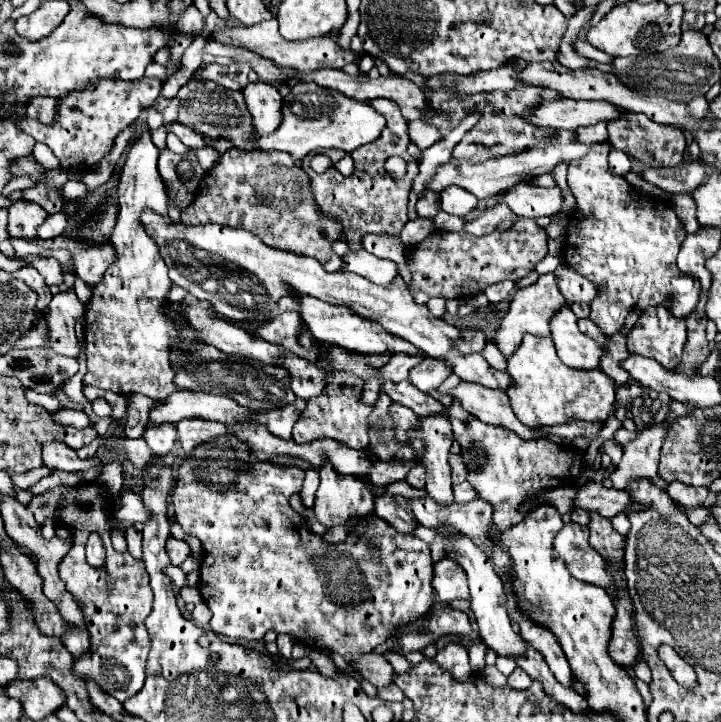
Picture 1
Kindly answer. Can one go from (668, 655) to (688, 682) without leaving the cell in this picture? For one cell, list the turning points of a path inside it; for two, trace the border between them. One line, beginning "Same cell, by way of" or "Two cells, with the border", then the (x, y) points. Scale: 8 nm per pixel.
Same cell, by way of (681, 667)

